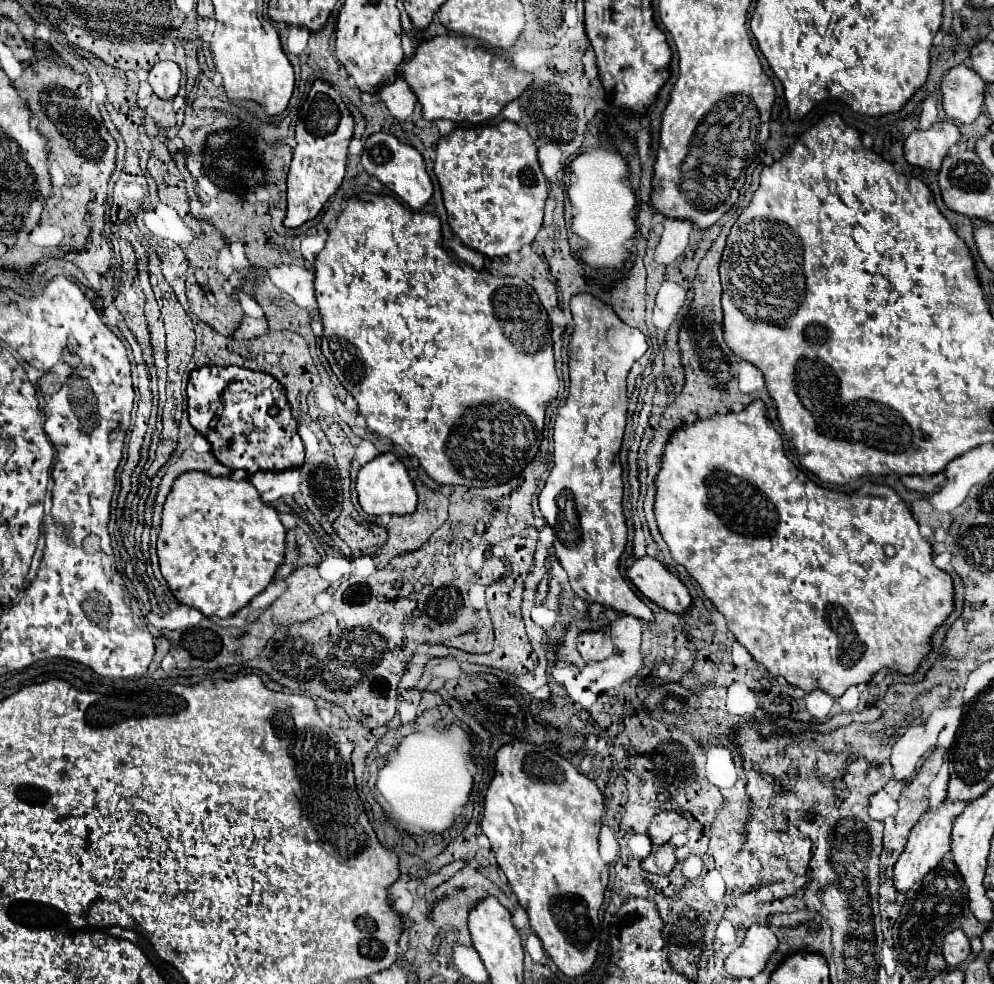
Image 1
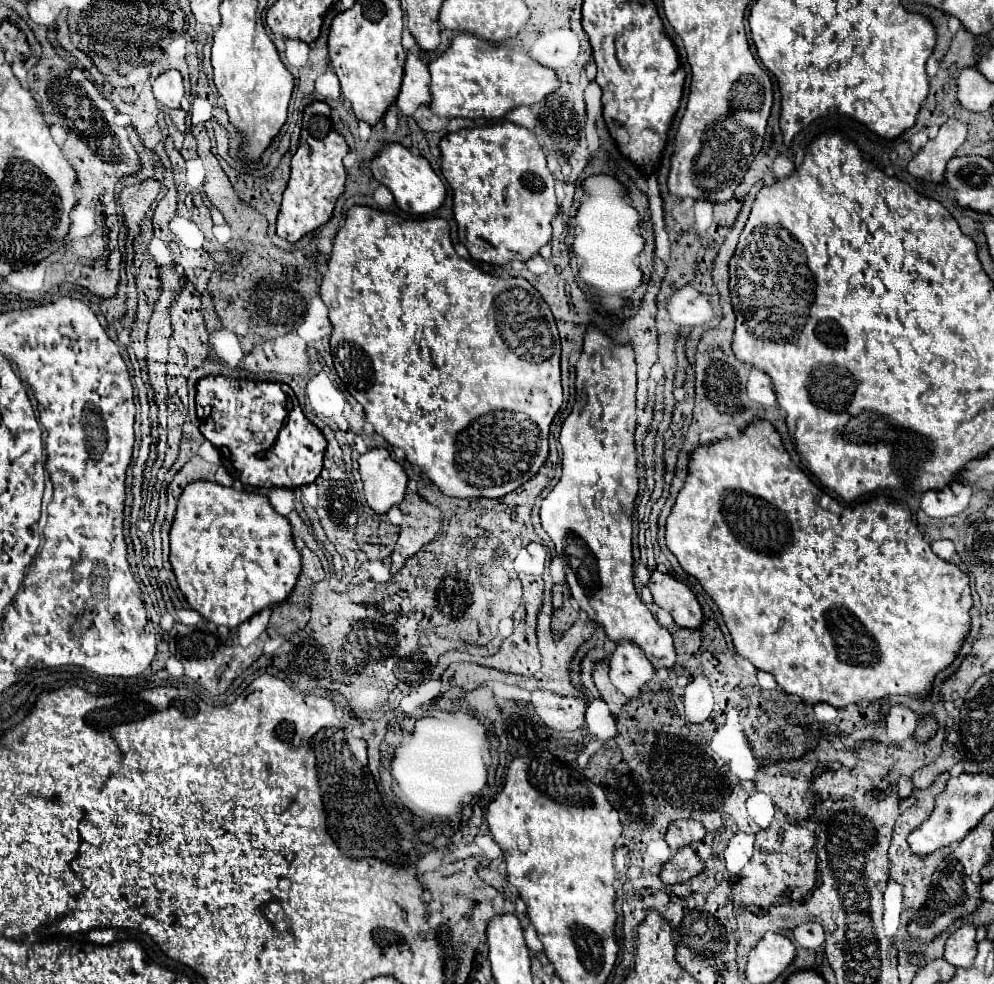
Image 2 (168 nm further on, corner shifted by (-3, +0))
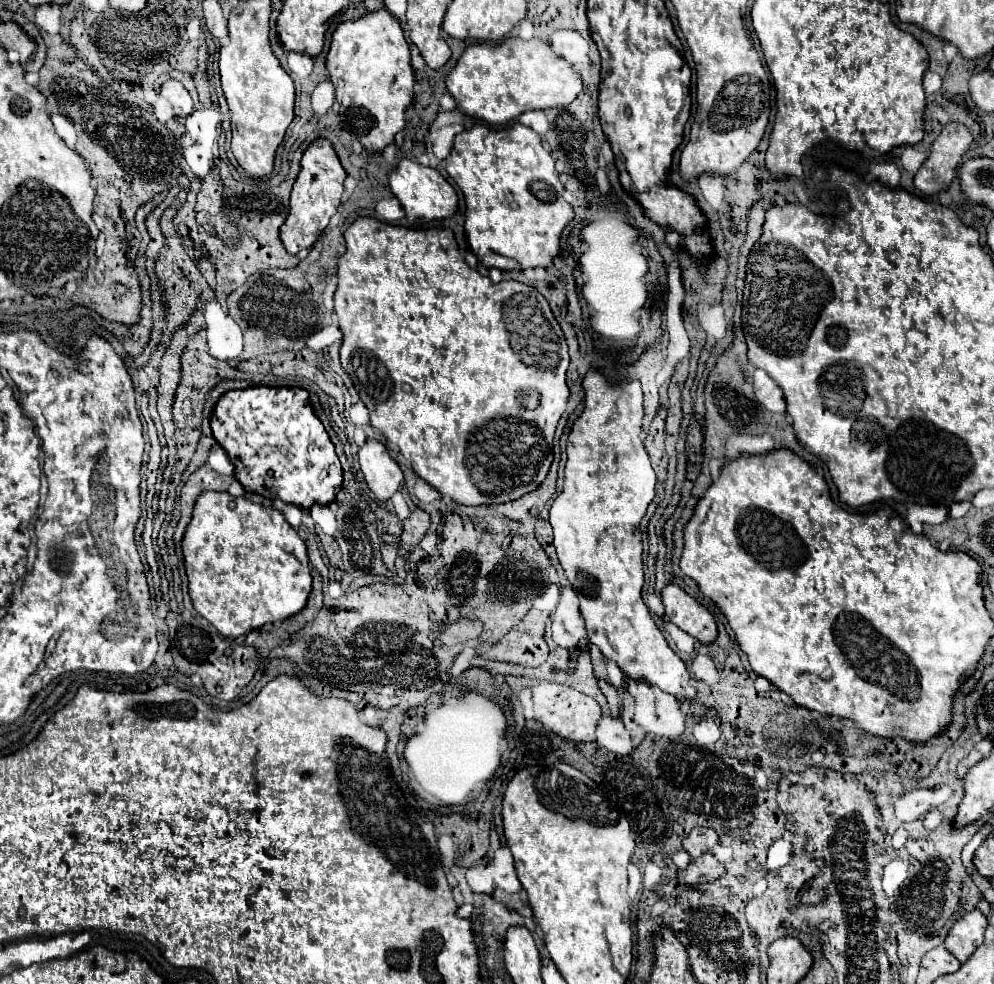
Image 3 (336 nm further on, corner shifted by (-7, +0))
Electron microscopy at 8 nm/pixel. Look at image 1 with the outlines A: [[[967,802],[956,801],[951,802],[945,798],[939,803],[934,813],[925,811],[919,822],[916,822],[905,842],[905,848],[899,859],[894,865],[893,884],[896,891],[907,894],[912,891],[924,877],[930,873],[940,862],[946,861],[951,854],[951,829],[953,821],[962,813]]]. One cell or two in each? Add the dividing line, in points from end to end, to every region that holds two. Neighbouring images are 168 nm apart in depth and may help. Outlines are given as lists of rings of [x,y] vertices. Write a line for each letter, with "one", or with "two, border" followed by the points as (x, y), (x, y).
A: one

